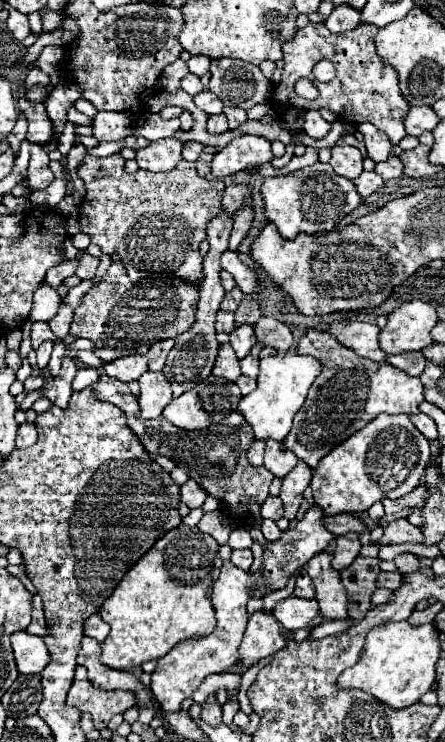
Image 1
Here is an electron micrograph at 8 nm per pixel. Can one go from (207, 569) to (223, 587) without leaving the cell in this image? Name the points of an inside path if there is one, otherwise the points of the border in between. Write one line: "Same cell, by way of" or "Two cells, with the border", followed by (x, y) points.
Two cells, with the border (200, 637), (208, 636), (216, 628), (217, 620), (211, 601), (211, 591), (214, 582), (216, 582), (220, 575), (223, 561)

